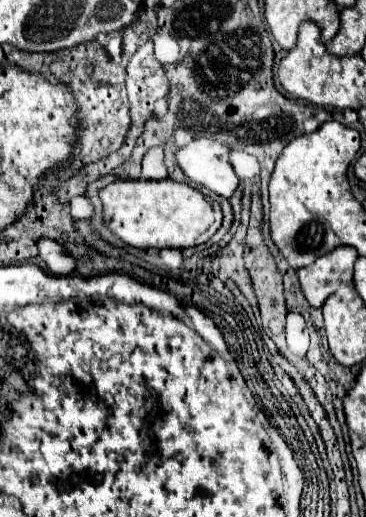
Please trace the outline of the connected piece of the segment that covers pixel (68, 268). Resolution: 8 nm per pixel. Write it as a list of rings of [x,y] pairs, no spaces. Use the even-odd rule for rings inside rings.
[[[38,239],[38,257],[44,261],[52,275],[68,275],[74,271],[74,259],[62,251],[62,247],[52,239]]]

